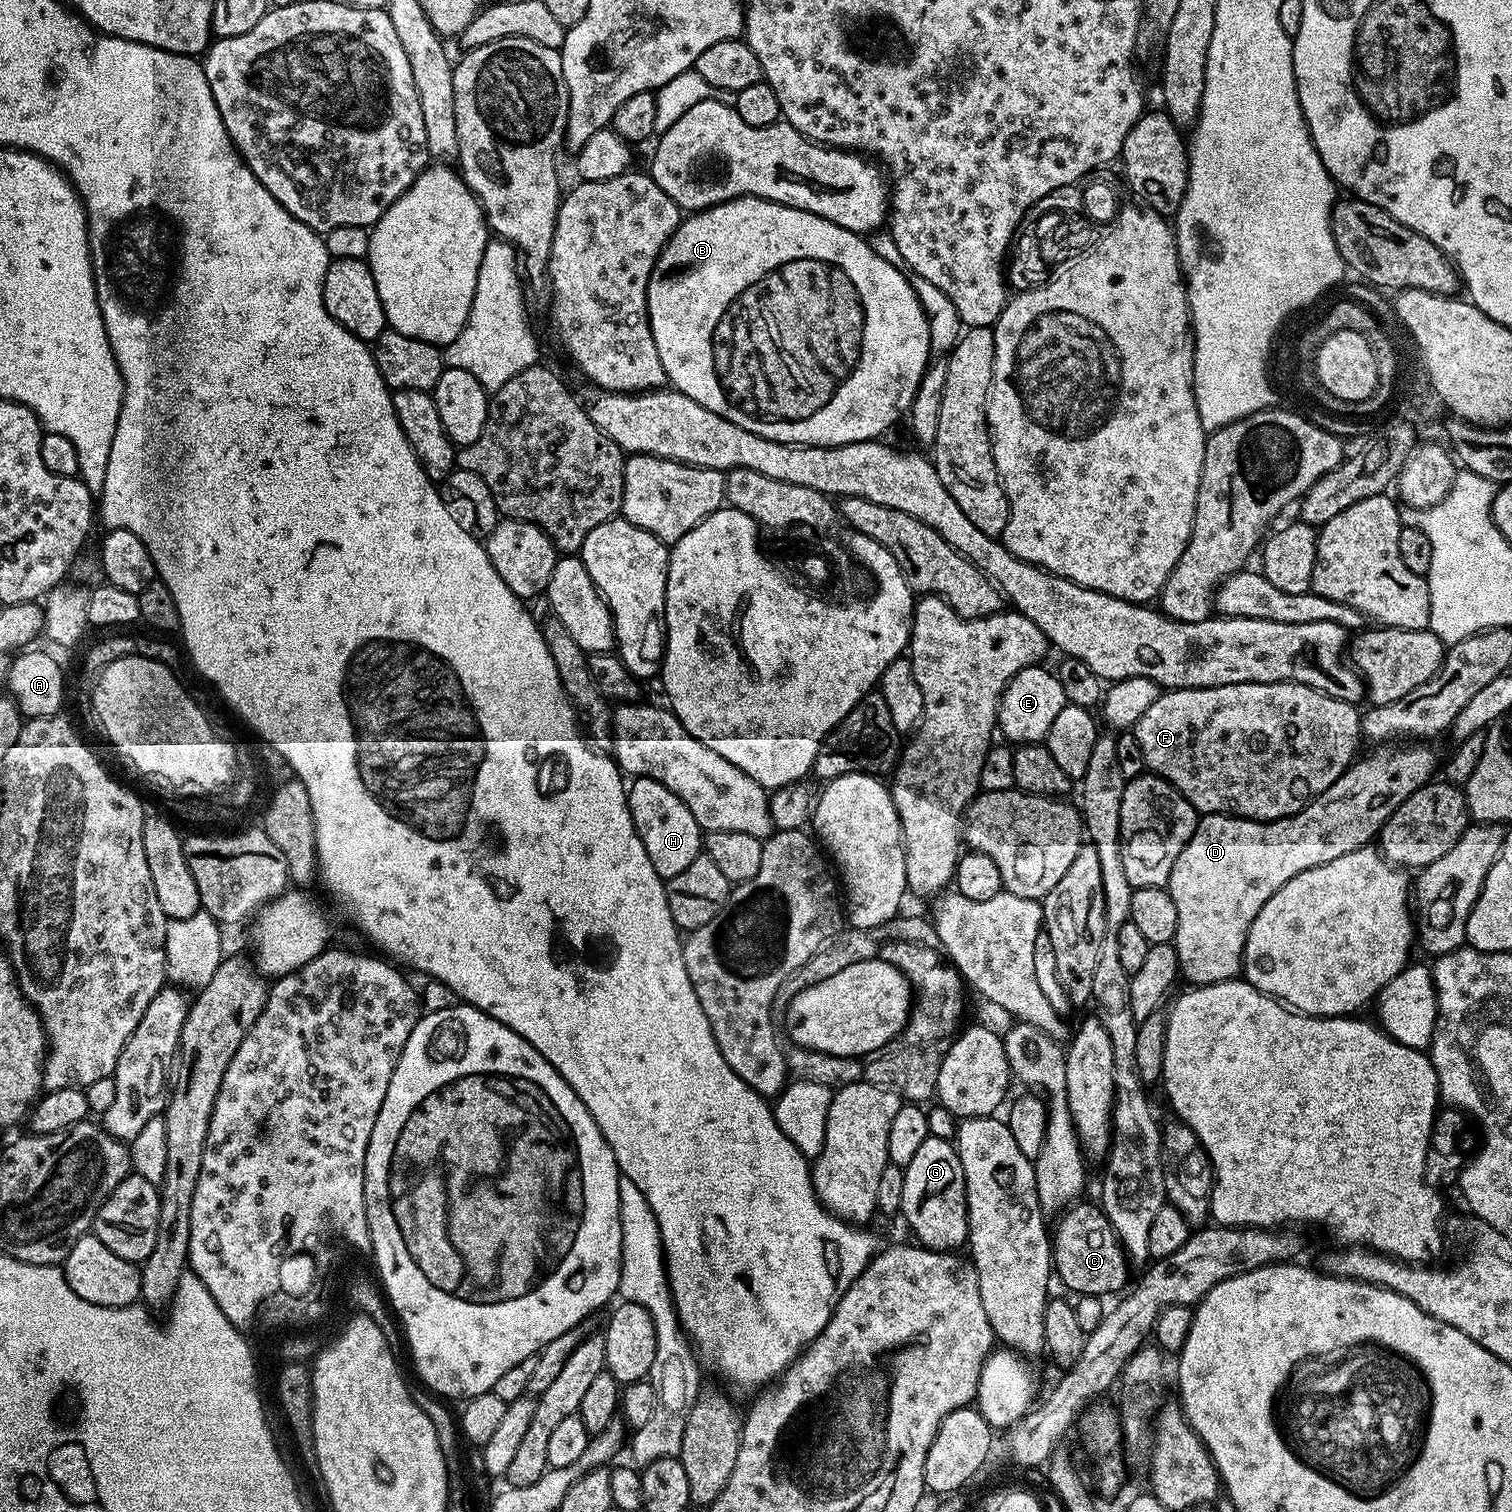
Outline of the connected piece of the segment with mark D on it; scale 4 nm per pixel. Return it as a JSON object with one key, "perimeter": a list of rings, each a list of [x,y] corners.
{"perimeter":[[[1412,742],[1409,745],[1409,748],[1400,748],[1404,746],[1380,746],[1372,750],[1376,752],[1370,753],[1365,760],[1363,758],[1357,759],[1340,775],[1338,782],[1334,782],[1318,798],[1311,800],[1302,811],[1293,816],[1287,816],[1281,820],[1263,821],[1245,820],[1227,814],[1204,814],[1197,819],[1194,834],[1188,845],[1182,850],[1182,854],[1178,854],[1178,858],[1174,862],[1174,870],[1170,870],[1170,878],[1166,885],[1168,893],[1174,898],[1174,907],[1178,909],[1178,930],[1174,943],[1180,963],[1180,976],[1183,979],[1188,979],[1187,983],[1189,985],[1217,984],[1218,982],[1237,979],[1244,966],[1244,947],[1246,946],[1246,934],[1250,930],[1250,922],[1254,922],[1254,918],[1258,918],[1258,910],[1262,910],[1262,906],[1266,906],[1266,902],[1270,902],[1270,894],[1282,890],[1282,886],[1286,886],[1286,882],[1290,882],[1290,878],[1294,878],[1302,870],[1310,870],[1314,866],[1334,862],[1334,858],[1342,858],[1342,854],[1350,854],[1350,850],[1365,847],[1371,841],[1368,839],[1371,836],[1373,839],[1379,833],[1380,827],[1390,818],[1390,814],[1394,814],[1394,810],[1398,810],[1398,806],[1402,802],[1406,802],[1406,798],[1410,798],[1410,794],[1414,794],[1414,790],[1418,790],[1422,785],[1433,779],[1432,771],[1436,768],[1435,750],[1427,748],[1429,745],[1424,742]]]}

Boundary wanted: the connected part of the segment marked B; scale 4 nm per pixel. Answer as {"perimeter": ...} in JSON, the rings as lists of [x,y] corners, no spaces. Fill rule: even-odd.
{"perimeter":[[[739,196],[736,200],[727,200],[702,212],[685,215],[676,227],[676,233],[668,239],[667,246],[660,251],[649,287],[660,292],[651,293],[648,297],[648,321],[657,343],[661,344],[662,370],[666,370],[668,375],[667,383],[694,398],[694,402],[706,406],[706,410],[714,410],[714,414],[742,426],[742,430],[750,430],[774,442],[817,444],[829,448],[883,437],[883,432],[899,416],[901,419],[907,413],[930,363],[930,326],[908,276],[886,262],[886,258],[878,258],[871,243],[861,233],[846,230],[818,214],[776,204],[772,200]]]}

